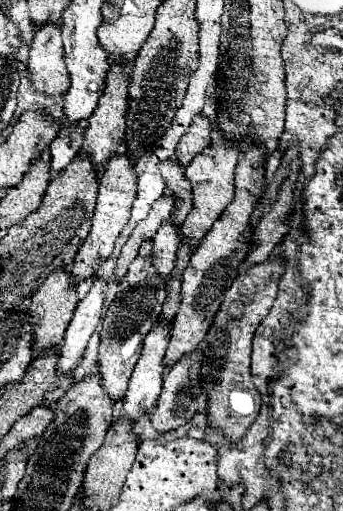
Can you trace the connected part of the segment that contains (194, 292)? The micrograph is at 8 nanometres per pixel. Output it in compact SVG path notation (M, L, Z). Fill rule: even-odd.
M251 149L251 151L243 153L243 159L237 163L237 169L235 169L233 201L225 207L221 217L213 223L209 233L203 237L201 245L191 255L191 261L183 273L179 311L171 323L171 339L169 339L167 353L163 357L165 367L173 367L181 359L181 355L191 353L199 347L209 325L213 323L213 317L223 301L227 287L237 277L237 269L247 255L249 239L253 233L253 227L249 225L249 217L263 193L263 173L265 171L263 171L263 163L259 163L259 161L263 161L261 149Z

